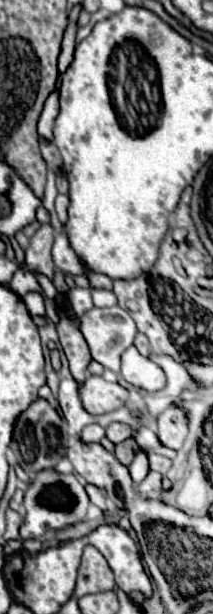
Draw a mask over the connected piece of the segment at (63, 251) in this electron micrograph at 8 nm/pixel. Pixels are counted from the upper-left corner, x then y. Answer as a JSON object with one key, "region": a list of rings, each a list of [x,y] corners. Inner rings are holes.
{"region":[[[57,234],[55,236],[55,244],[53,244],[53,262],[55,266],[63,272],[63,274],[85,274],[85,268],[81,264],[81,260],[77,258],[77,254],[73,252],[73,248],[67,242],[65,234]]]}

